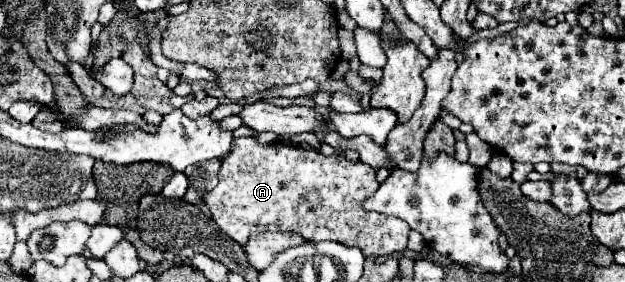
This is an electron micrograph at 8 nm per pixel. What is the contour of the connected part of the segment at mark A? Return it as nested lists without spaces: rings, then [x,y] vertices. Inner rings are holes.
[[[235,138],[231,152],[221,162],[219,184],[205,196],[205,204],[221,232],[241,246],[253,234],[295,230],[311,242],[335,240],[359,246],[369,258],[405,250],[411,230],[399,218],[367,212],[361,206],[377,188],[375,168],[363,162],[349,162],[345,156],[323,156],[317,150],[291,144],[262,145],[255,138]]]

